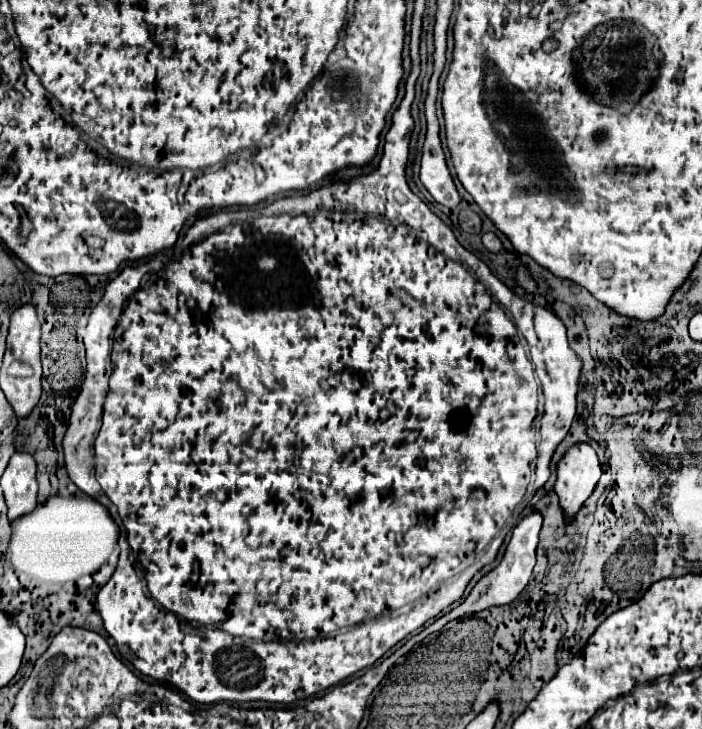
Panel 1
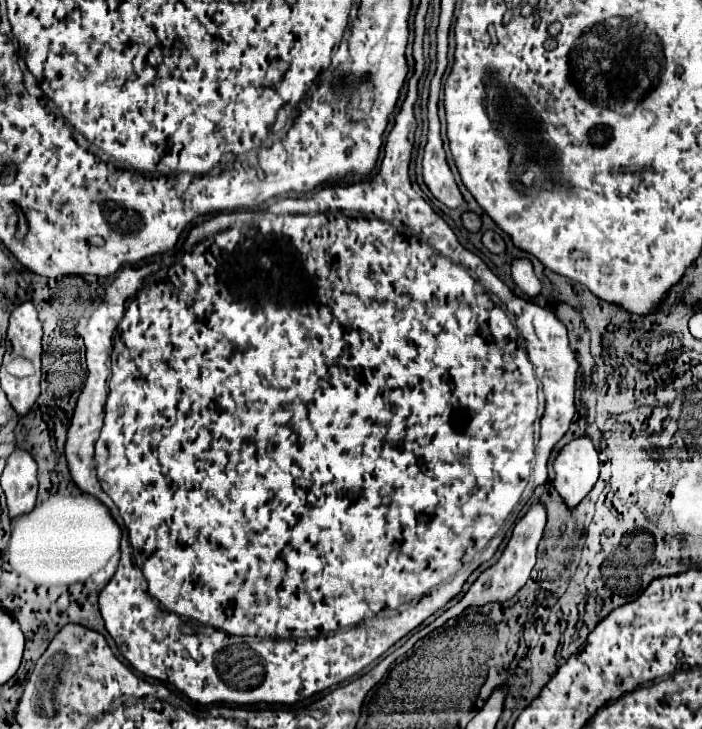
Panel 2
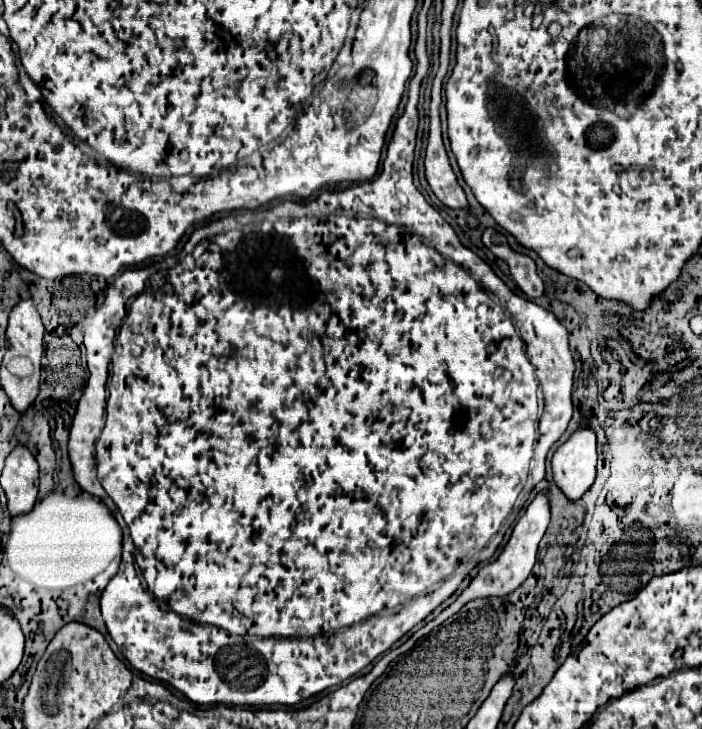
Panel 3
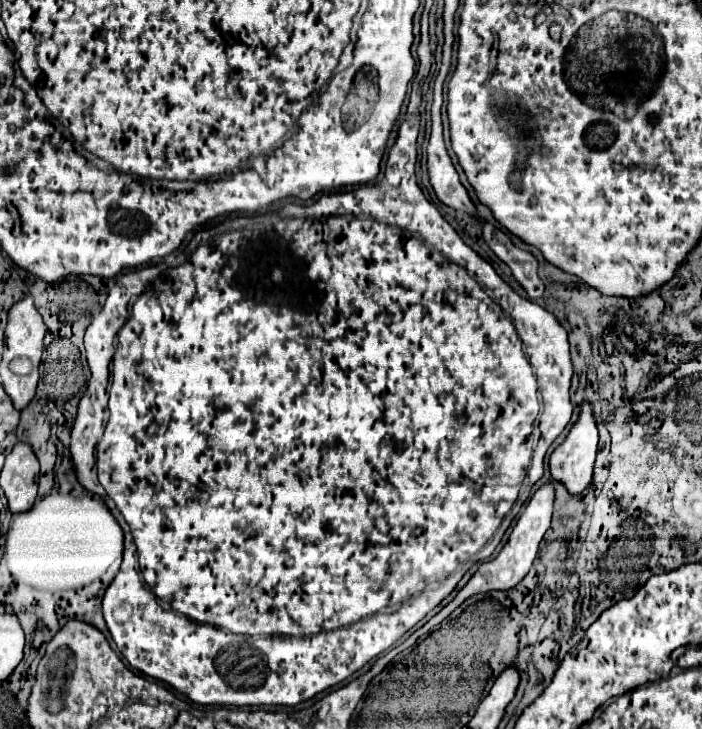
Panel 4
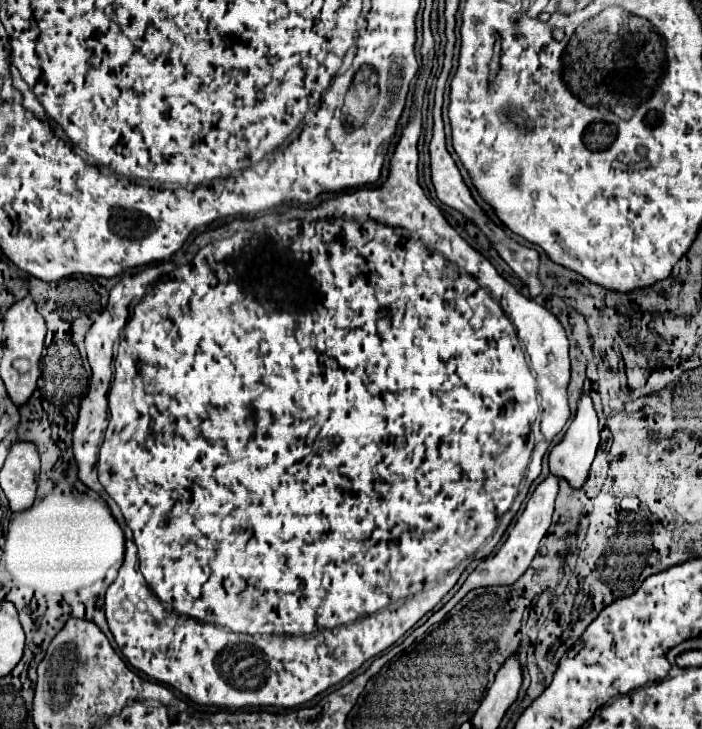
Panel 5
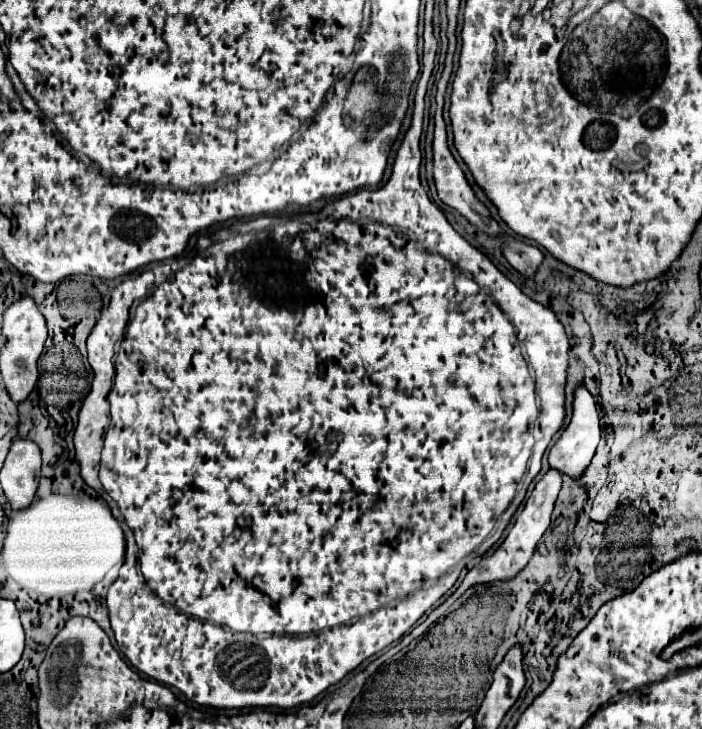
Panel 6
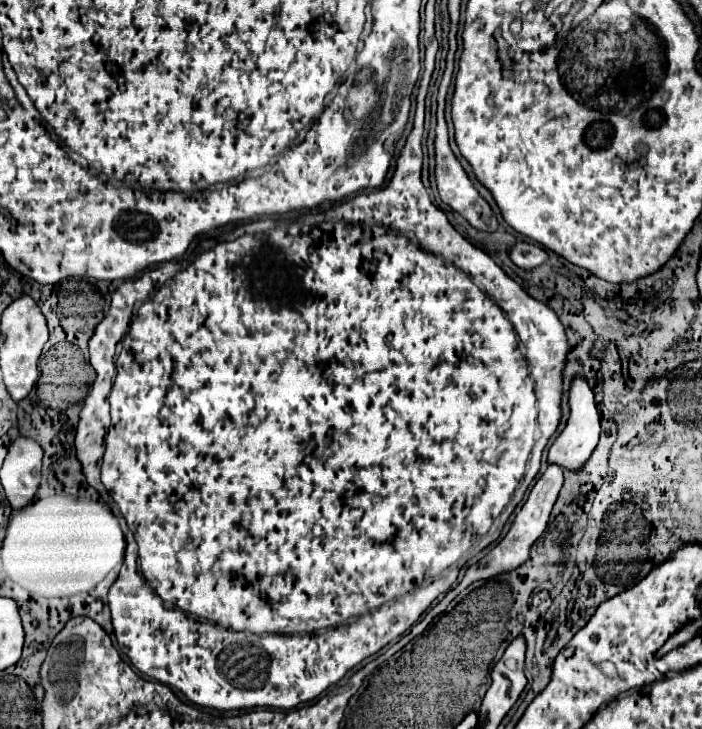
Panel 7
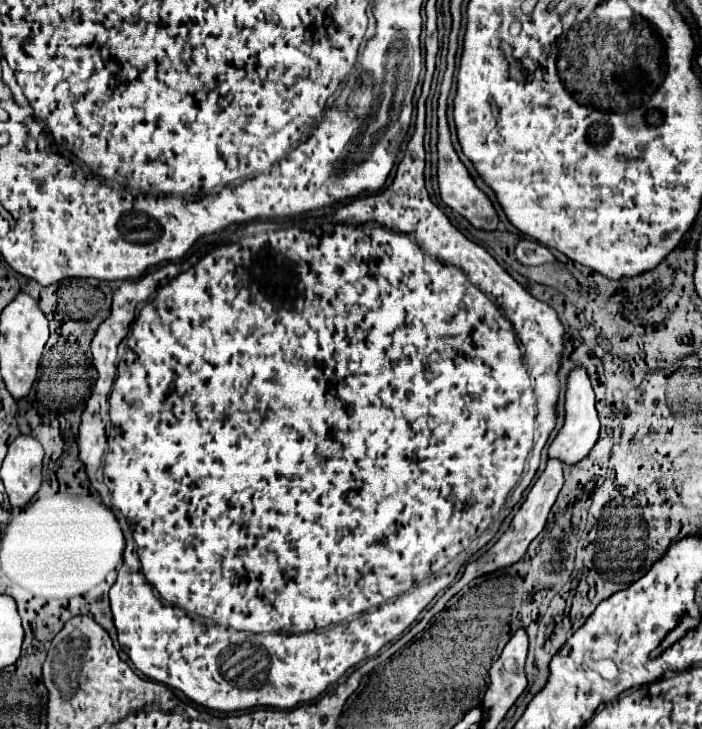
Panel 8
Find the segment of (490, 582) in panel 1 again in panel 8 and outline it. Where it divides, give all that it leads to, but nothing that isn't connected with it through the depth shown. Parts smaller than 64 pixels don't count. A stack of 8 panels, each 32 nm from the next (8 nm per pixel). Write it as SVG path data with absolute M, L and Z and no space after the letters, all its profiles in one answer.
M548 460L546 470L540 474L540 478L538 478L538 480L534 482L534 486L530 488L524 504L520 506L520 510L518 510L516 516L512 518L508 530L502 534L502 538L500 538L484 556L480 556L476 562L472 562L472 564L466 566L466 572L464 572L462 580L460 580L456 586L452 586L452 588L446 592L446 596L442 596L442 600L436 602L436 604L440 604L438 608L444 608L444 602L448 602L448 600L450 600L458 590L462 590L470 580L474 580L474 578L478 578L478 576L494 574L494 572L498 572L498 570L502 570L502 568L508 568L508 566L520 562L520 560L526 556L526 550L528 550L530 542L532 542L532 540L544 530L544 526L546 526L550 508L552 508L552 504L556 502L556 496L558 496L558 492L560 492L560 488L562 488L562 482L564 482L564 480L562 480L562 464L560 464L558 460Z

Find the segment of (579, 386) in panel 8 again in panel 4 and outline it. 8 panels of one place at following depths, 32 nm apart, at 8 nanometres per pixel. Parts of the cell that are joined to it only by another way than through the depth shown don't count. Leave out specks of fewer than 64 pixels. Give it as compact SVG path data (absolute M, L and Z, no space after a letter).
M584 402L580 408L582 408L582 412L580 412L578 422L572 426L568 438L550 456L550 472L552 472L552 478L556 482L564 484L564 488L572 496L580 496L592 484L594 460L596 460L596 446L598 446L598 430L596 430L592 406L588 402Z

